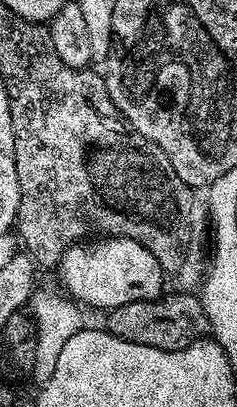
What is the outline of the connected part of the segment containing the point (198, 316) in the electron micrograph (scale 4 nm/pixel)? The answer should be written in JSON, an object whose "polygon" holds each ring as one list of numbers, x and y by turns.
{"polygon":[[174,292,171,296,163,294,156,300,145,300,144,302,124,302,124,306,109,309,105,316,105,331,111,332,116,338,124,338,124,342,136,342,136,346,152,346,156,350,165,352,175,352,181,348,187,348,208,328,201,299,197,295,189,296,186,292]]}

